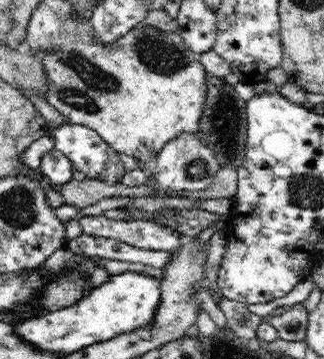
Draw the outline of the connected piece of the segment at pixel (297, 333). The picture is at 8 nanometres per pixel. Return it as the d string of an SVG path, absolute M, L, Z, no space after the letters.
M303 303L291 306L281 315L264 316L262 320L272 324L278 330L281 340L303 341L306 336L308 313L304 309Z

